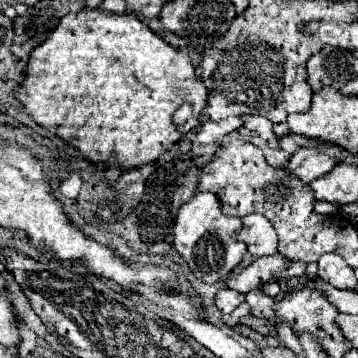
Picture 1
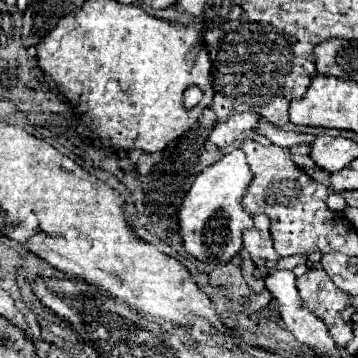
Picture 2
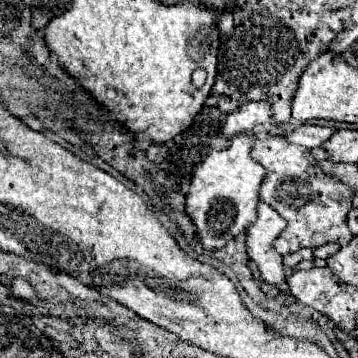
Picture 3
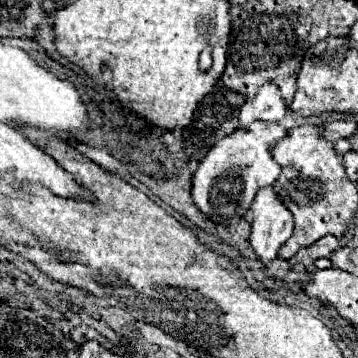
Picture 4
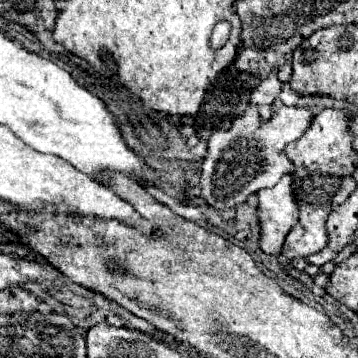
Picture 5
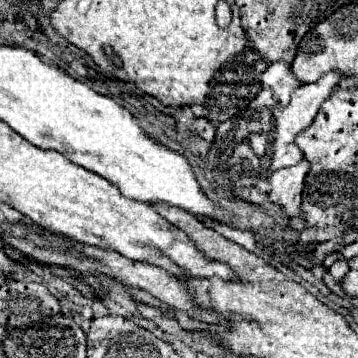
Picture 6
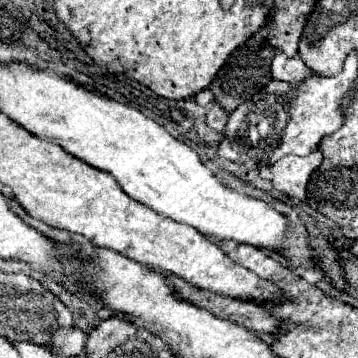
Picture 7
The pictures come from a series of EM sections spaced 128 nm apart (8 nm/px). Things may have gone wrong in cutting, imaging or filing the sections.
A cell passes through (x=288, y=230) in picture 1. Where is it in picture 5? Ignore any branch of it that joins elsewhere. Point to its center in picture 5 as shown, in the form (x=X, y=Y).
(x=324, y=161)

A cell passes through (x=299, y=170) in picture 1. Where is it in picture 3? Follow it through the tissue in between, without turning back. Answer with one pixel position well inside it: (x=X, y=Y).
(x=346, y=147)

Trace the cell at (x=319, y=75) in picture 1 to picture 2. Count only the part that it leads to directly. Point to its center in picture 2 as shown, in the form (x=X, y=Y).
(x=343, y=60)

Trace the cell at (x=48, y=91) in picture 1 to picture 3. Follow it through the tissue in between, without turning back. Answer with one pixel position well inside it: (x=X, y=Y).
(x=137, y=58)

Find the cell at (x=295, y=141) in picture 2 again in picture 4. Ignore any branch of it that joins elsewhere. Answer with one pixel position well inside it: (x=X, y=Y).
(x=334, y=131)

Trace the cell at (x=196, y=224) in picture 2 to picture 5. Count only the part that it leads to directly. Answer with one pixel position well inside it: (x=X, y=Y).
(x=249, y=157)

